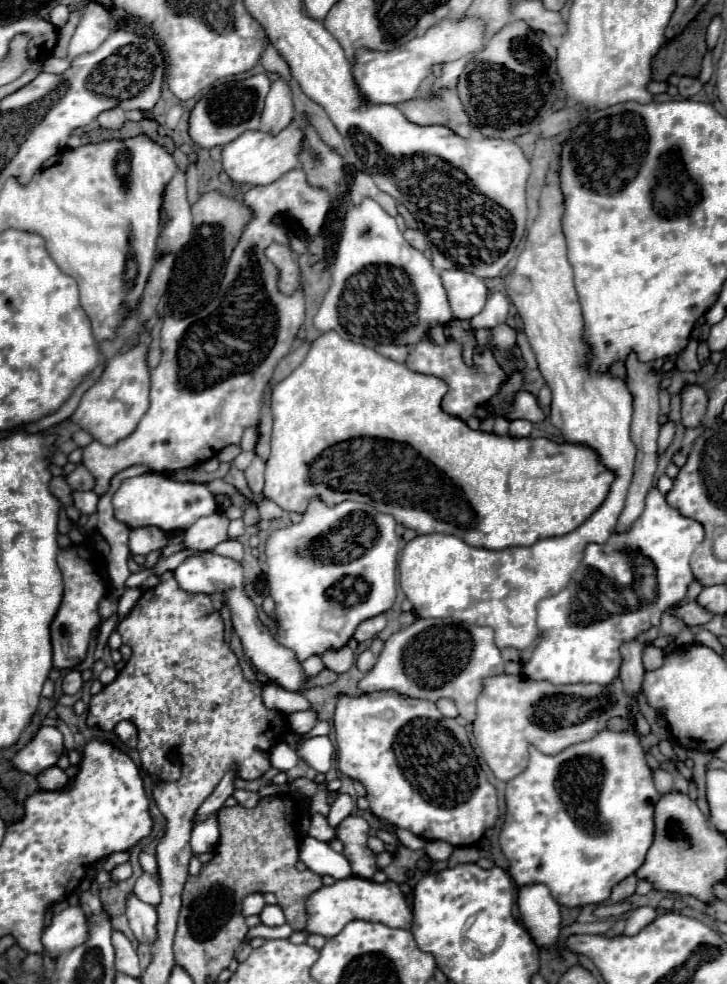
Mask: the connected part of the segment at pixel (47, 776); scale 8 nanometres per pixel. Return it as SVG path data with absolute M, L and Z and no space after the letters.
M51 767L51 769L47 769L45 773L37 775L37 779L39 779L41 787L43 787L43 789L49 789L49 791L63 789L63 787L67 785L67 781L69 781L69 777L65 775L65 771L61 771L59 767Z

